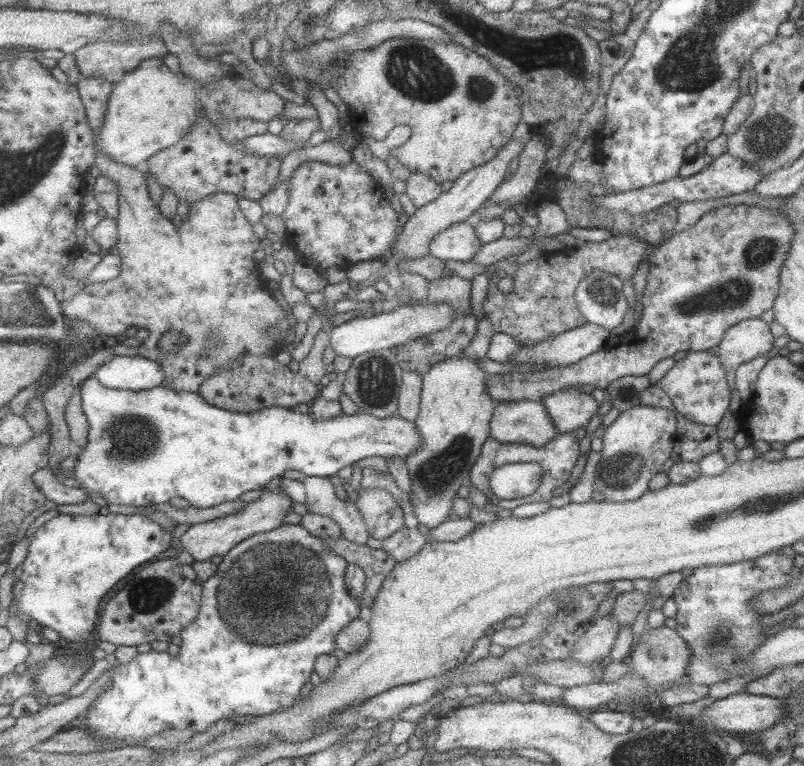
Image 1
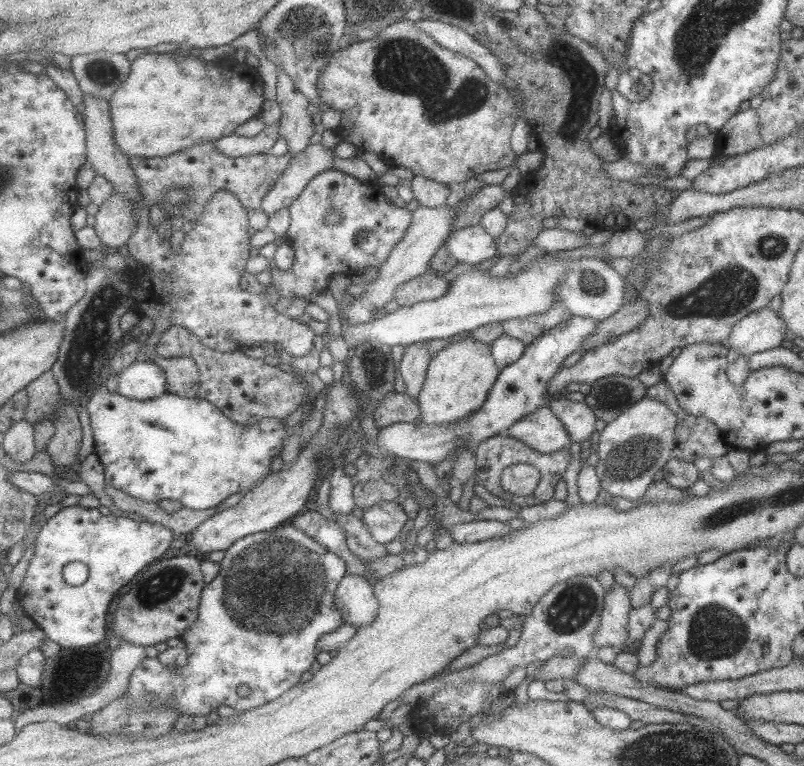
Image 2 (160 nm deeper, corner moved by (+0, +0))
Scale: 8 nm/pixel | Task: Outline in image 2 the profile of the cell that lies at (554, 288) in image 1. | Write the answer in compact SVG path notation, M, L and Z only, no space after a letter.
M554 292L554 305L543 314L532 314L521 318L500 321L503 334L515 338L528 345L542 332L552 329L561 321L567 320L572 314L558 302Z

